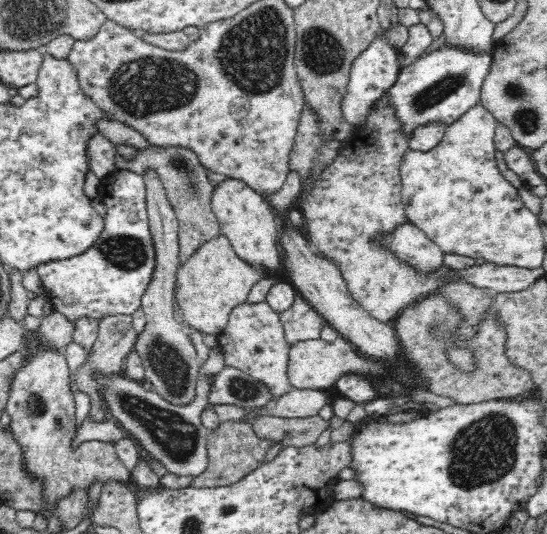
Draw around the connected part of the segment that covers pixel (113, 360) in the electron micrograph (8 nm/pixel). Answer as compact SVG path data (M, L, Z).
M115 314L115 316L103 316L101 320L98 320L98 338L94 345L94 354L87 356L86 364L79 370L78 375L73 378L71 376L71 391L75 392L76 388L80 388L92 398L92 408L89 416L92 416L94 420L105 420L108 415L106 406L103 403L102 396L99 396L97 383L92 378L93 371L99 371L105 375L118 373L123 367L124 360L127 355L134 351L138 335L136 330L133 328L133 316L129 314Z

